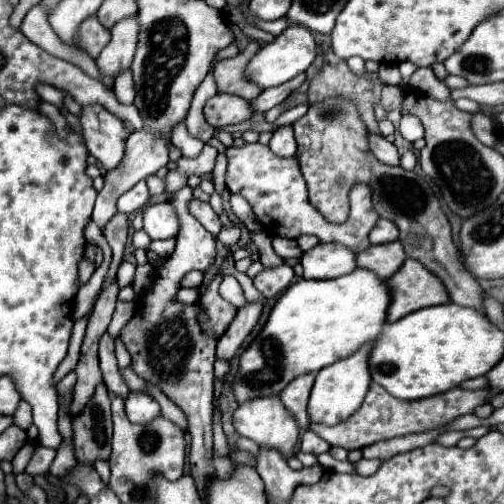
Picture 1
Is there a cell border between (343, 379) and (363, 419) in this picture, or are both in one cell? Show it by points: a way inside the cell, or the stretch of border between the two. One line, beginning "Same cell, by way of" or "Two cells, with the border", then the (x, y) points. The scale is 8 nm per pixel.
Two cells, with the border (311, 424), (335, 426), (353, 416), (364, 403), (364, 398), (372, 383)

